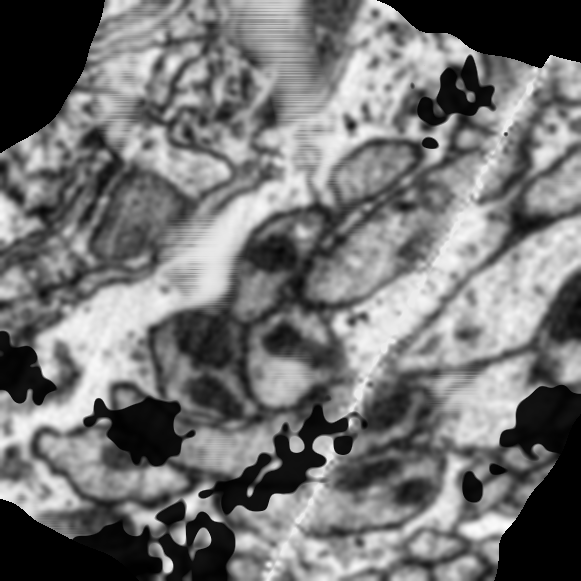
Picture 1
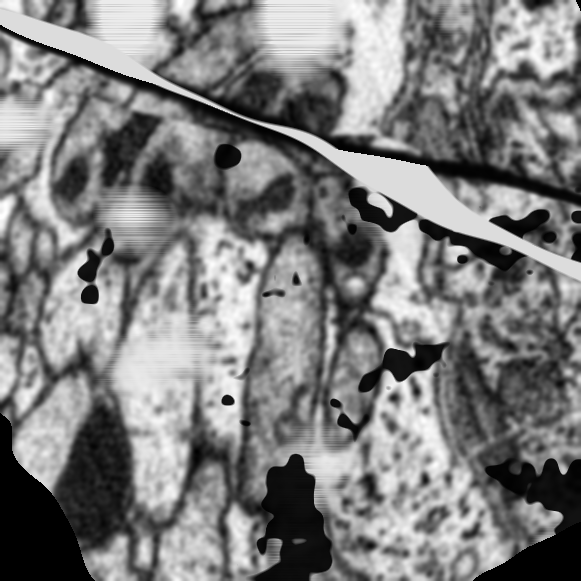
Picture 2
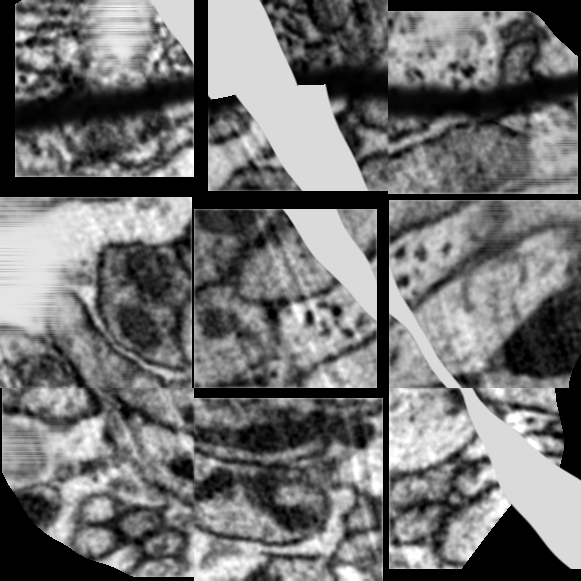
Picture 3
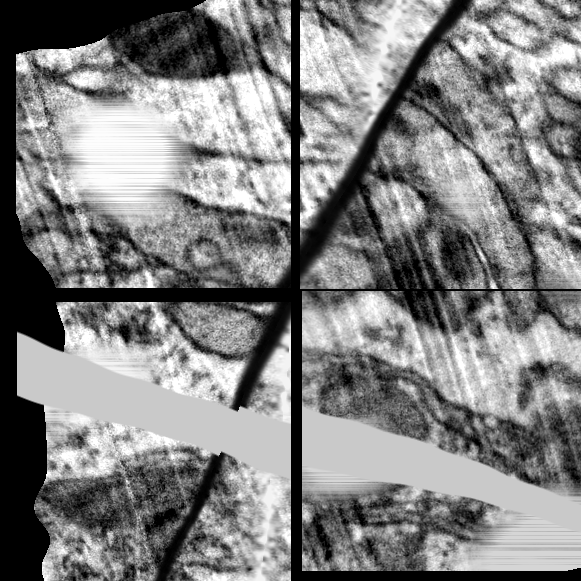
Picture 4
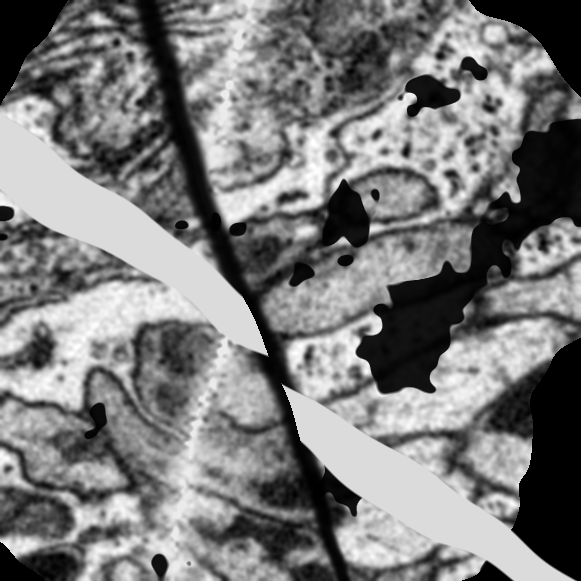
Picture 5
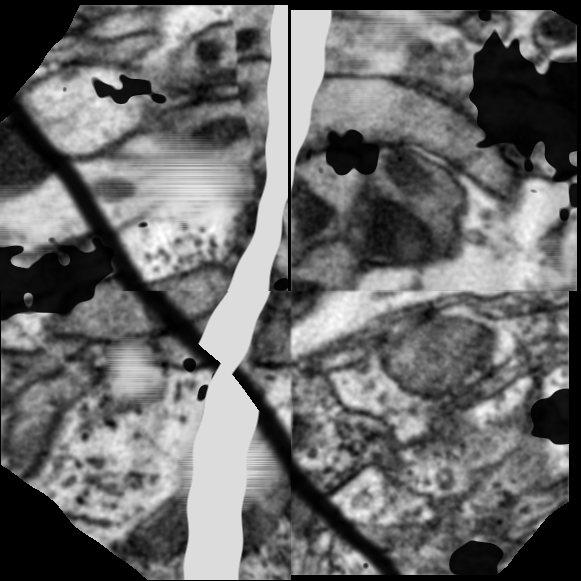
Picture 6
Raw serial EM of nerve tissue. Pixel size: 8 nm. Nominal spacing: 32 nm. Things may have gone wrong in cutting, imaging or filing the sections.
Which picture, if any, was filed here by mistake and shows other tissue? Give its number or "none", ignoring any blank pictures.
none

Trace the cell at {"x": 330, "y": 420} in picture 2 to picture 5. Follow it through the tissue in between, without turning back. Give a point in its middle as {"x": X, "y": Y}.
{"x": 389, "y": 195}

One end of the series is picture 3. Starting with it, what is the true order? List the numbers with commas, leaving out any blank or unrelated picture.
3, 5, 2, 1, 4, 6

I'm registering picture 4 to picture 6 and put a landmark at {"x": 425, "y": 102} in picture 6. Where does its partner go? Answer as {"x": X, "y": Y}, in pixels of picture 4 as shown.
{"x": 497, "y": 203}

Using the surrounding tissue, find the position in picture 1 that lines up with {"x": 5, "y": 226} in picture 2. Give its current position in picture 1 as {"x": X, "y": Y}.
{"x": 481, "y": 520}

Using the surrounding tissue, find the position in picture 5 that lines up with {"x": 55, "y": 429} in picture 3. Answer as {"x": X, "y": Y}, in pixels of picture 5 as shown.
{"x": 81, "y": 499}

